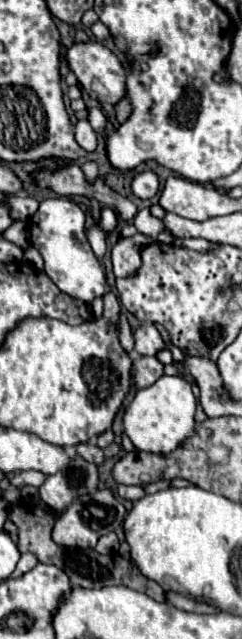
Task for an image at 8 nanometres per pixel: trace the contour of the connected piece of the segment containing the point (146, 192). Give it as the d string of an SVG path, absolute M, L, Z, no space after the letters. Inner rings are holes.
M142 171L132 181L132 195L138 199L152 199L160 189L158 175L154 171Z

